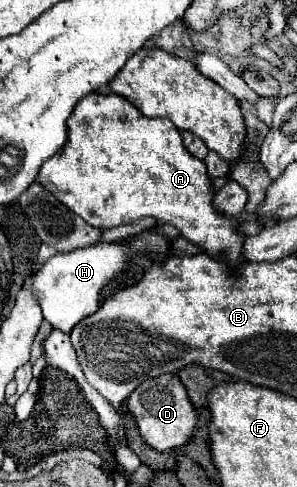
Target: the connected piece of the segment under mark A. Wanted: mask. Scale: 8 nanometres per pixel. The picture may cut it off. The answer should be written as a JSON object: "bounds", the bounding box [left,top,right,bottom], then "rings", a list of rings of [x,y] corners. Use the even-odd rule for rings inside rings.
{"bounds":[38,92,246,272],"rings":[[[92,92],[76,104],[68,130],[70,134],[66,144],[56,156],[46,160],[38,172],[38,182],[66,208],[82,216],[82,220],[98,230],[110,230],[150,216],[162,224],[172,224],[182,238],[198,244],[204,254],[222,260],[230,272],[236,272],[242,264],[246,264],[246,260],[242,260],[242,240],[246,240],[246,236],[238,230],[240,220],[214,208],[216,190],[210,176],[206,176],[206,164],[186,152],[182,136],[174,124],[170,124],[170,120],[146,118],[142,112],[138,112],[138,108],[118,94]]]}

